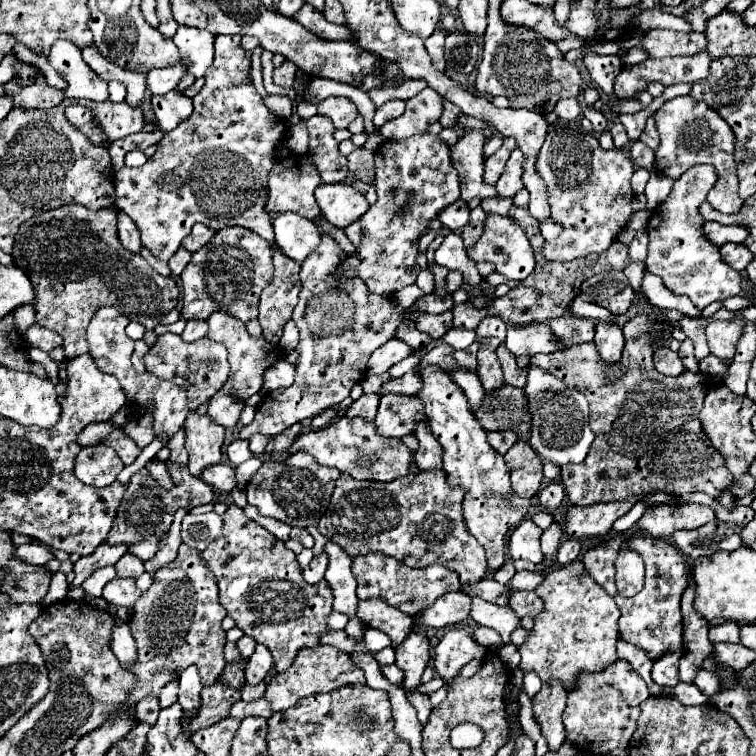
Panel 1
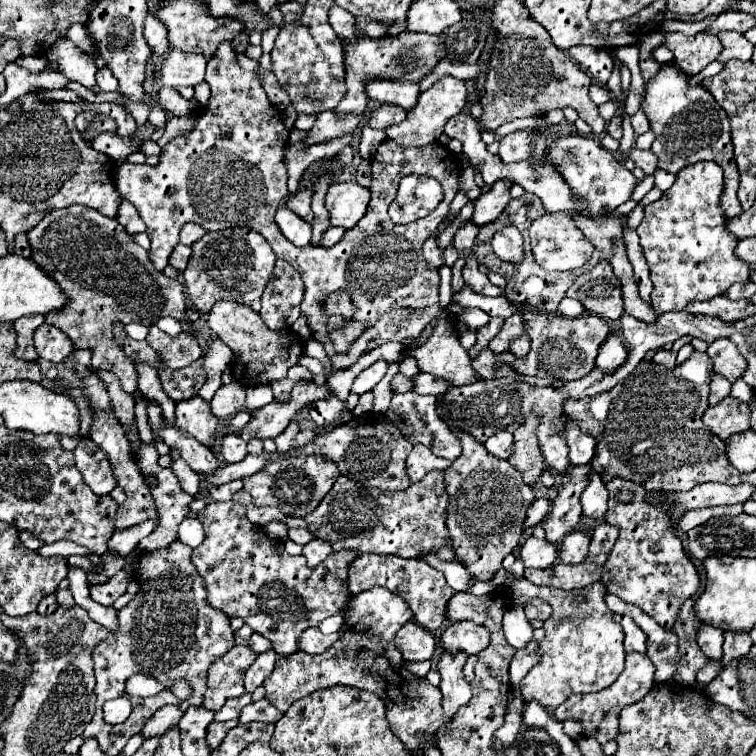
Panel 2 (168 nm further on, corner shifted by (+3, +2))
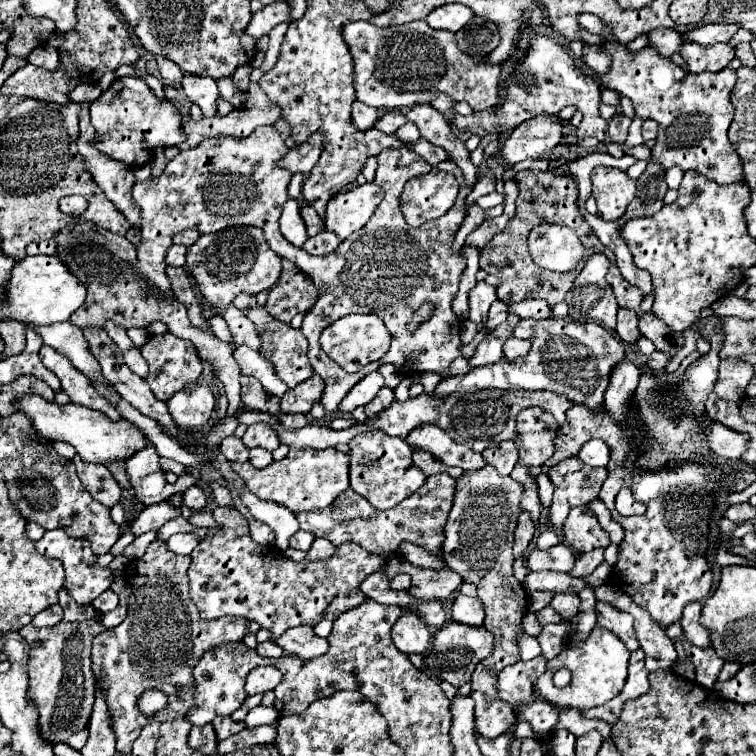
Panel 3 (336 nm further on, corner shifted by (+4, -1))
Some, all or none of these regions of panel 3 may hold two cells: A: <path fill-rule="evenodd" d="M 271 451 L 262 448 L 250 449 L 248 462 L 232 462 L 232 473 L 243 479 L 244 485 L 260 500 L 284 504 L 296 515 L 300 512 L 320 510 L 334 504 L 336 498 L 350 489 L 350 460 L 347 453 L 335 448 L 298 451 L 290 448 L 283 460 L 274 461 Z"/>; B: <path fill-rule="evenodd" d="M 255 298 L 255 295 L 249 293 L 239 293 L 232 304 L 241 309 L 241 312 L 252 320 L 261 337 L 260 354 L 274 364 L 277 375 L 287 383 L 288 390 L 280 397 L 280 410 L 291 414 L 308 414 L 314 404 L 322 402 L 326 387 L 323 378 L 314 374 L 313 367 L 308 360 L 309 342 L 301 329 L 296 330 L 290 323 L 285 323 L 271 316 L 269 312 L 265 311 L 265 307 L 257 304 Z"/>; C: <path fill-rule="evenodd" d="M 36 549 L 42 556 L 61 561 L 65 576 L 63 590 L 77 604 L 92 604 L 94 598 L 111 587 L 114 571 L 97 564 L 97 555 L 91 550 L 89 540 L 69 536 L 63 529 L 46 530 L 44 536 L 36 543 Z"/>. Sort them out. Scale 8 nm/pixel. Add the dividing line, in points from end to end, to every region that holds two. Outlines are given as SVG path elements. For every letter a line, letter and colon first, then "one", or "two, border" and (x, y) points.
A: two, border (250, 461), (253, 466), (259, 468), (274, 461)
B: two, border (313, 372), (309, 377), (288, 389)
C: one

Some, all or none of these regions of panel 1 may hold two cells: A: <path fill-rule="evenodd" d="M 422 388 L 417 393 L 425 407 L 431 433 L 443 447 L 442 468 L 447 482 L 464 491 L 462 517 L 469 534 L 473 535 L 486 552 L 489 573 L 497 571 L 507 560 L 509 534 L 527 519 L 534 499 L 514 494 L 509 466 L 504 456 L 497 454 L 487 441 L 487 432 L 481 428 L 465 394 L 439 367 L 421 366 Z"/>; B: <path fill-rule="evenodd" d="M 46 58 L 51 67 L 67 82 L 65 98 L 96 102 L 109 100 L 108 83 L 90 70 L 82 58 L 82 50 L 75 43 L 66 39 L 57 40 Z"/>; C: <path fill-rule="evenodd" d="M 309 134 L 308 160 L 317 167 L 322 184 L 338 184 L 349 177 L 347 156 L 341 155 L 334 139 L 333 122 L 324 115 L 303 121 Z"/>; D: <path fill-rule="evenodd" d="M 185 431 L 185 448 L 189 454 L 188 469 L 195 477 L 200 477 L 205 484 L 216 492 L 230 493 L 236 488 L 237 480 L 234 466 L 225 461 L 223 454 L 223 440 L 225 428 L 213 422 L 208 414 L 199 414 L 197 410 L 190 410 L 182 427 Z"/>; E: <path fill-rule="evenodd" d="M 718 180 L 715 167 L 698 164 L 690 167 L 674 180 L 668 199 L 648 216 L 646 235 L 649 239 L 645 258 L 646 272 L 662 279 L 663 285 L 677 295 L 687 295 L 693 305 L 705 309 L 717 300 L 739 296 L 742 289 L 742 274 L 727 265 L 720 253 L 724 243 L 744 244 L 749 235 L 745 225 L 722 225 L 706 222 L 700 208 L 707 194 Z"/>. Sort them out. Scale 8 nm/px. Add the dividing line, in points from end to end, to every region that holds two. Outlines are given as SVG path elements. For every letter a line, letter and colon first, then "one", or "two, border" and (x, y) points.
A: one
B: one
C: one
D: two, border (224, 461), (208, 466), (200, 476)
E: two, border (705, 221), (702, 231), (711, 241), (719, 245)

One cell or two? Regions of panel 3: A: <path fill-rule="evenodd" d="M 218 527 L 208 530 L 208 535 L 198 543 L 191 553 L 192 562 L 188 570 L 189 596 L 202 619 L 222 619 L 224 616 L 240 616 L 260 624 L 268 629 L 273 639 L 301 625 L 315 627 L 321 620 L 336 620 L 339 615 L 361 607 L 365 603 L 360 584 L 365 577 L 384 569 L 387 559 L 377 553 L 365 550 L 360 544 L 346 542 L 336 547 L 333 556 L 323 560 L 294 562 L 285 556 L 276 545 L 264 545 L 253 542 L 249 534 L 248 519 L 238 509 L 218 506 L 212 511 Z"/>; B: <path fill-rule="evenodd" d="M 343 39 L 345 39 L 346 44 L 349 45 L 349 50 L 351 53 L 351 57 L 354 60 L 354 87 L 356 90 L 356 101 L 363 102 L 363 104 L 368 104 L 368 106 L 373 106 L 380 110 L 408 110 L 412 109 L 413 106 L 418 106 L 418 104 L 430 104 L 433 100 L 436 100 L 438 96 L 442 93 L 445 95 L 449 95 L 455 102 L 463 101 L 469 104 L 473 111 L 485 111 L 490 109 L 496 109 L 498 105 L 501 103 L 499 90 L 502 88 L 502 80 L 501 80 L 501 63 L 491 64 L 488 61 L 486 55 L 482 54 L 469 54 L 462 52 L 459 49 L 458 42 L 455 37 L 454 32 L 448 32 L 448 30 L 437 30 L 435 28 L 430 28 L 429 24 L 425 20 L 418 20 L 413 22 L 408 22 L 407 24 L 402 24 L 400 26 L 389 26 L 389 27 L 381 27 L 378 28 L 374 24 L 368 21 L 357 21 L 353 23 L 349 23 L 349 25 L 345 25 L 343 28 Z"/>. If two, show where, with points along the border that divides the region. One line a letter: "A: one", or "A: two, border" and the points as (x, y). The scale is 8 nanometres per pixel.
A: one
B: one

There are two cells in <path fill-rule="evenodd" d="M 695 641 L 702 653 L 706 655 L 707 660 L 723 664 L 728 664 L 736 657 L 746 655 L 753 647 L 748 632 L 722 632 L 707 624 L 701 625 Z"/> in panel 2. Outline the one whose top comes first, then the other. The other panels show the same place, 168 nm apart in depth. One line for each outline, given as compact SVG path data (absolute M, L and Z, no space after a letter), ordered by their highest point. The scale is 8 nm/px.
M703 624L698 630L695 641L702 653L706 655L707 660L722 661L724 657L724 634L721 630L712 627L712 625Z
M726 631L724 634L724 657L722 658L723 664L728 664L736 657L744 656L749 653L753 643L750 640L748 632L744 631Z

